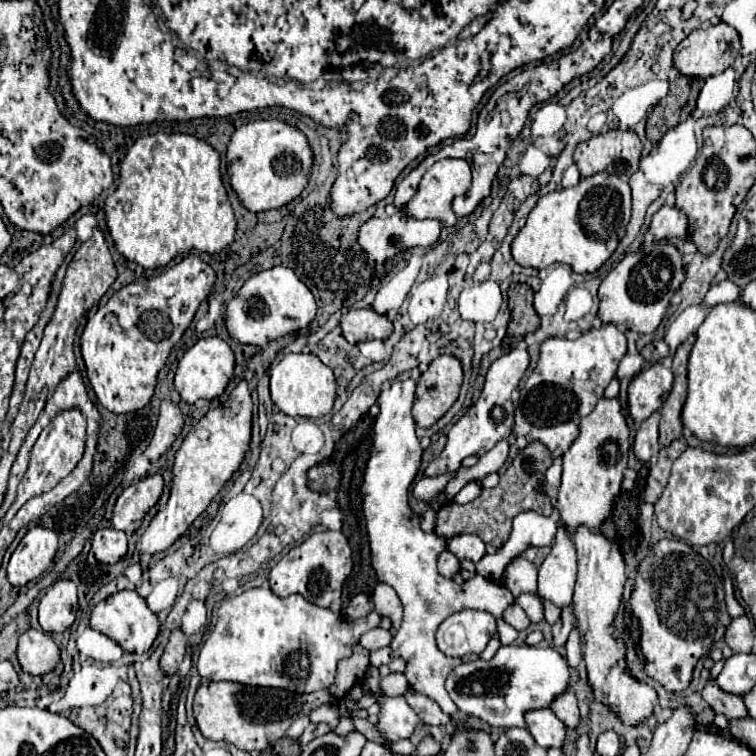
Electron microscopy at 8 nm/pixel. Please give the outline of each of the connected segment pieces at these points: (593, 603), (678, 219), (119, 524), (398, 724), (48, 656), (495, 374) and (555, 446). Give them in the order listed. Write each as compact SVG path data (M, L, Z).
M579 526L573 534L575 546L577 546L577 558L579 558L579 572L577 572L577 584L573 594L575 614L579 622L579 630L583 634L585 650L583 658L587 664L589 684L593 688L593 694L603 704L611 706L619 718L625 724L639 724L647 716L651 716L655 704L657 704L657 692L631 678L625 670L625 646L623 642L615 640L611 636L611 622L619 610L623 586L627 580L625 574L625 560L619 550L619 544L605 538L603 534L589 534L587 526Z
M661 206L651 220L655 240L679 240L687 234L687 214L677 206Z
M161 474L145 476L137 484L129 486L115 502L113 508L113 528L123 530L123 532L135 532L143 516L157 504L163 492L163 478Z
M381 694L377 698L381 712L379 712L379 724L377 728L389 738L409 738L419 722L417 714L409 708L409 704L403 700L403 696L385 696Z
M29 628L19 636L17 656L23 672L31 676L41 676L57 666L59 648L49 634Z
M525 346L511 350L509 354L503 354L501 358L497 358L487 376L485 376L485 386L481 390L479 400L465 412L465 416L449 430L447 434L447 444L443 448L443 452L429 462L425 476L441 476L441 474L451 474L457 472L461 462L467 456L483 456L485 452L489 452L499 440L507 440L511 434L511 424L513 424L513 408L511 408L511 394L513 390L519 386L525 370L529 366L529 354L525 350Z
M615 324L591 328L575 340L547 338L541 344L539 362L533 374L527 378L515 408L515 438L523 436L529 444L545 444L551 452L551 458L563 456L565 450L573 444L573 438L577 438L577 422L589 414L589 410L593 410L597 404L597 398L603 396L625 352L625 334L619 332Z

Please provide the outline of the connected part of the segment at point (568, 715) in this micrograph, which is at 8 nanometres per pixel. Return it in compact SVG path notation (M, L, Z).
M565 690L563 694L559 694L559 696L551 702L549 708L557 714L557 718L559 718L565 726L575 728L575 726L579 724L579 708L577 708L577 698L575 698L573 692Z

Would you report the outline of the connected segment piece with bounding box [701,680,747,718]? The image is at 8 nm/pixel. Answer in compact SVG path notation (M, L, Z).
M709 680L709 682L705 684L705 688L703 688L701 694L703 694L705 702L707 702L717 714L725 714L727 718L743 718L743 716L747 716L743 698L737 696L737 694L729 694L729 692L721 690L715 680Z

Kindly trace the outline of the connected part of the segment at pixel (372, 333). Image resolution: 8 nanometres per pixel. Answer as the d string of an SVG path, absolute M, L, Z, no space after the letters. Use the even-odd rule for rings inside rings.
M371 308L363 310L349 310L341 316L339 322L343 336L349 344L359 344L365 340L385 340L393 332L393 324L387 320L387 316L381 316L373 312Z

